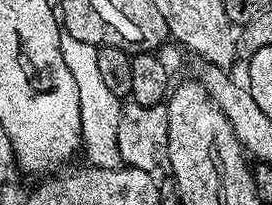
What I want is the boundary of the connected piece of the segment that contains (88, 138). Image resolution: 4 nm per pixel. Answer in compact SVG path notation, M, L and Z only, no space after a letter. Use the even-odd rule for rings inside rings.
M72 31L62 32L61 50L63 51L63 63L67 63L67 71L71 71L71 76L75 78L75 87L79 87L79 119L81 120L81 143L83 154L90 166L95 169L115 169L122 164L119 155L119 119L123 108L122 98L116 97L113 92L103 84L103 78L99 71L99 66L95 55L97 46L91 43L80 42L75 39Z

